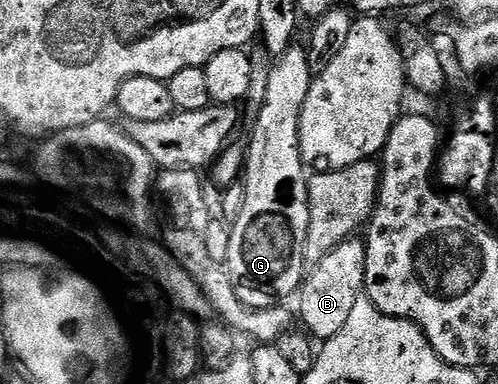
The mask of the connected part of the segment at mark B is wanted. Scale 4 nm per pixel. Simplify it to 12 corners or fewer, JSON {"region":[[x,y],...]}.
{"region":[[343,239],[298,292],[303,330],[332,339],[364,290],[365,240]]}

